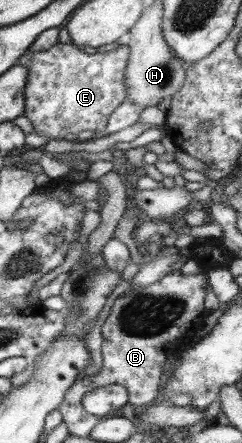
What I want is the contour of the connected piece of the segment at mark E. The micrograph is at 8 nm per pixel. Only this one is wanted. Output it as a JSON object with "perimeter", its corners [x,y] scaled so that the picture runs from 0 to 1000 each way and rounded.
{"perimeter":[[[252,95],[219,104],[149,120],[112,115],[74,138],[74,144],[112,151],[124,165],[103,196],[103,264],[120,266],[145,296],[202,307],[202,314],[269,314],[269,307],[306,307],[326,296],[430,293],[455,260],[521,223],[512,174],[537,131],[533,102],[500,99],[463,115],[397,120],[355,120],[302,99]]]}

